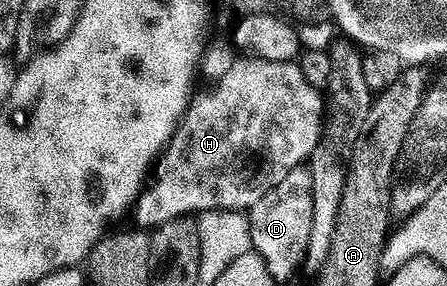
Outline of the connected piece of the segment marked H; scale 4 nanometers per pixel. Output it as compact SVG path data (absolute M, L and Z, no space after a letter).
M242 56L230 64L226 74L184 107L184 114L167 146L154 163L150 181L137 195L130 217L140 228L155 228L166 220L196 216L205 210L247 211L274 184L279 184L296 166L312 157L326 123L326 98L315 90L295 62L271 62Z

